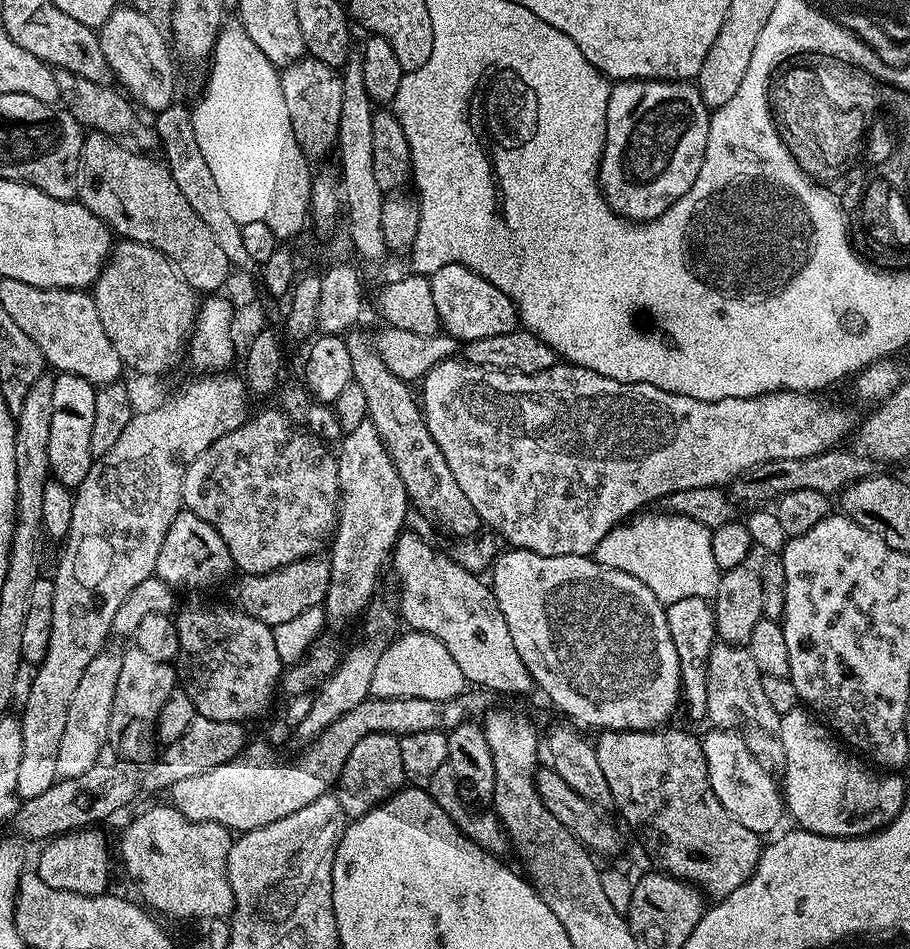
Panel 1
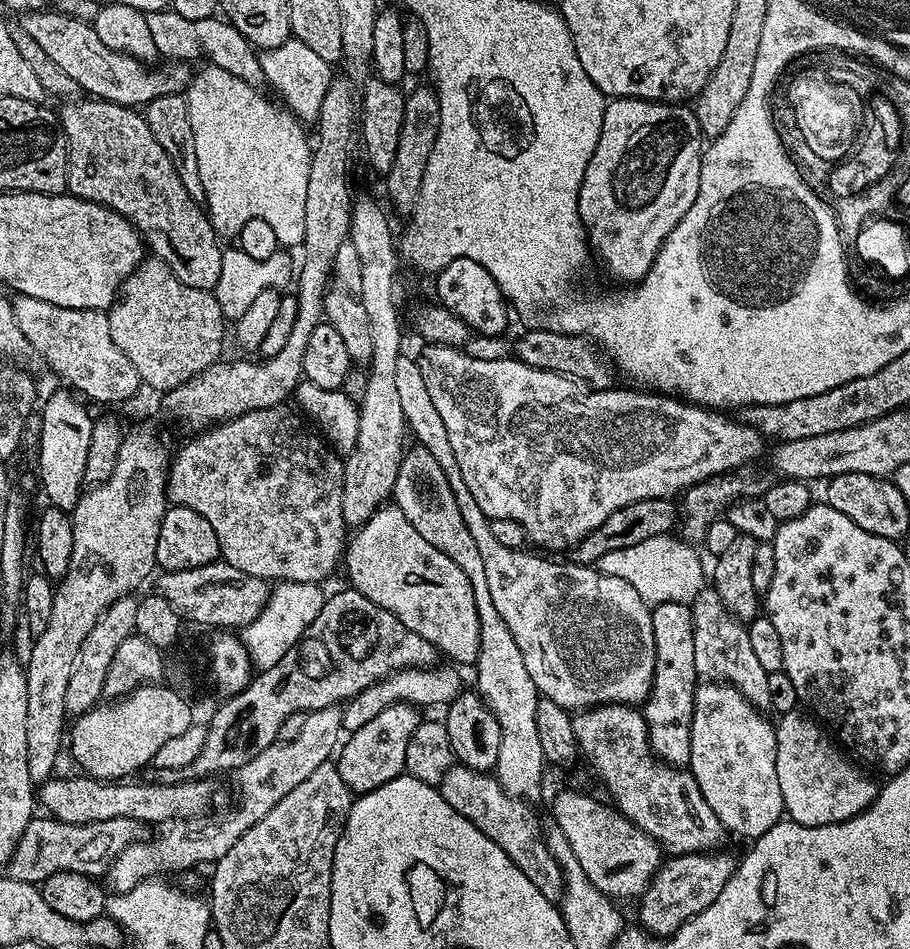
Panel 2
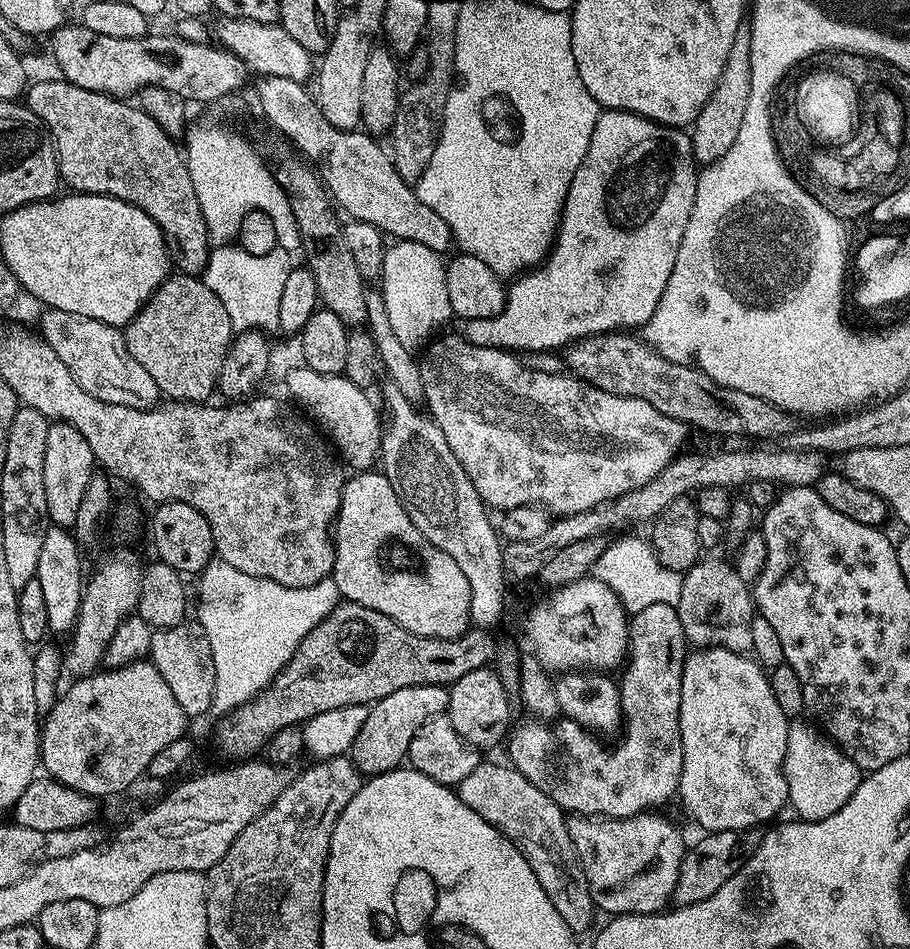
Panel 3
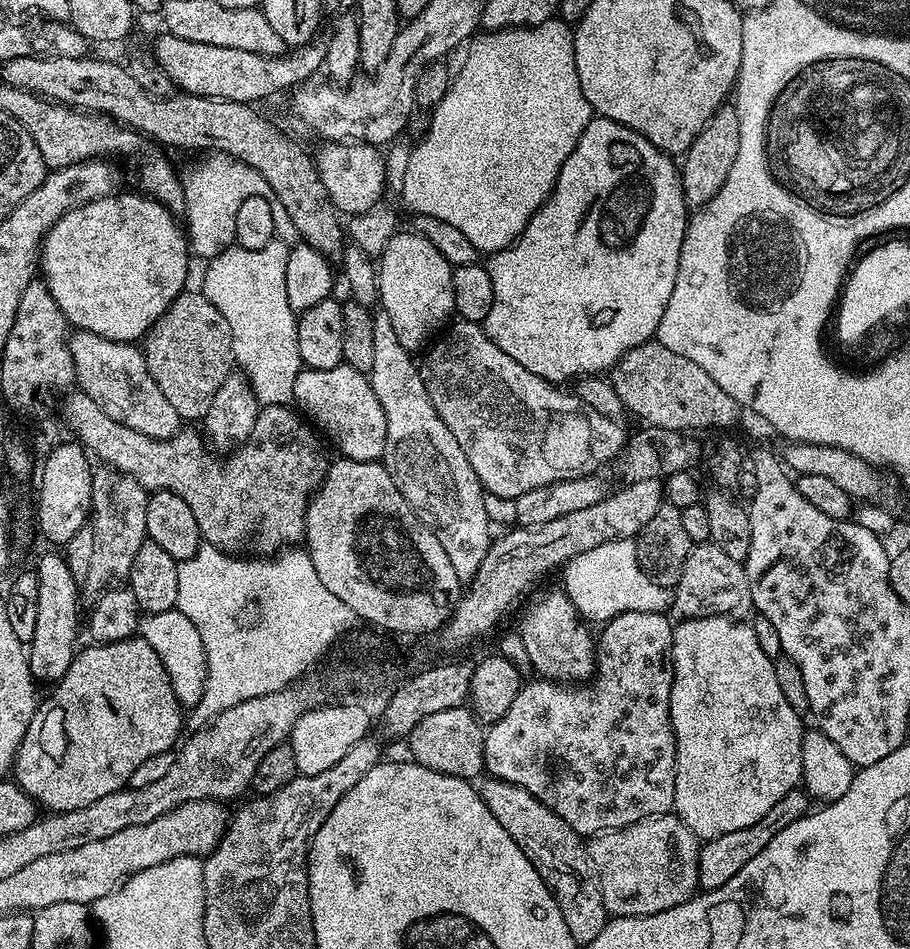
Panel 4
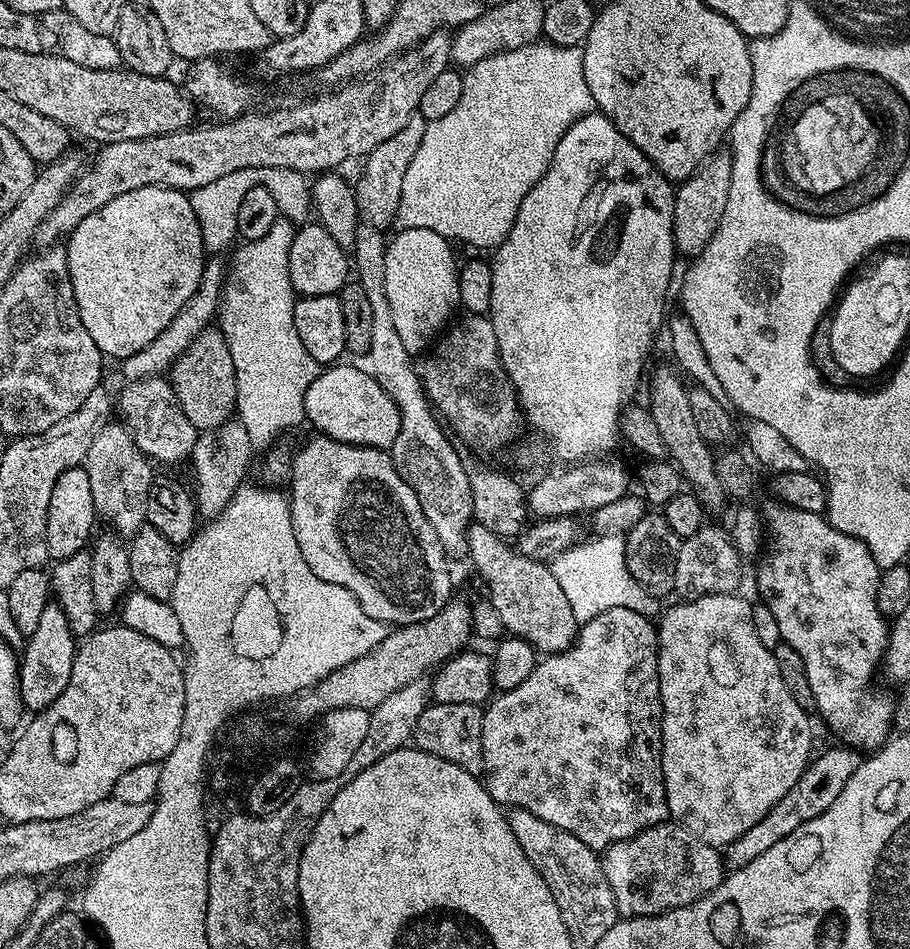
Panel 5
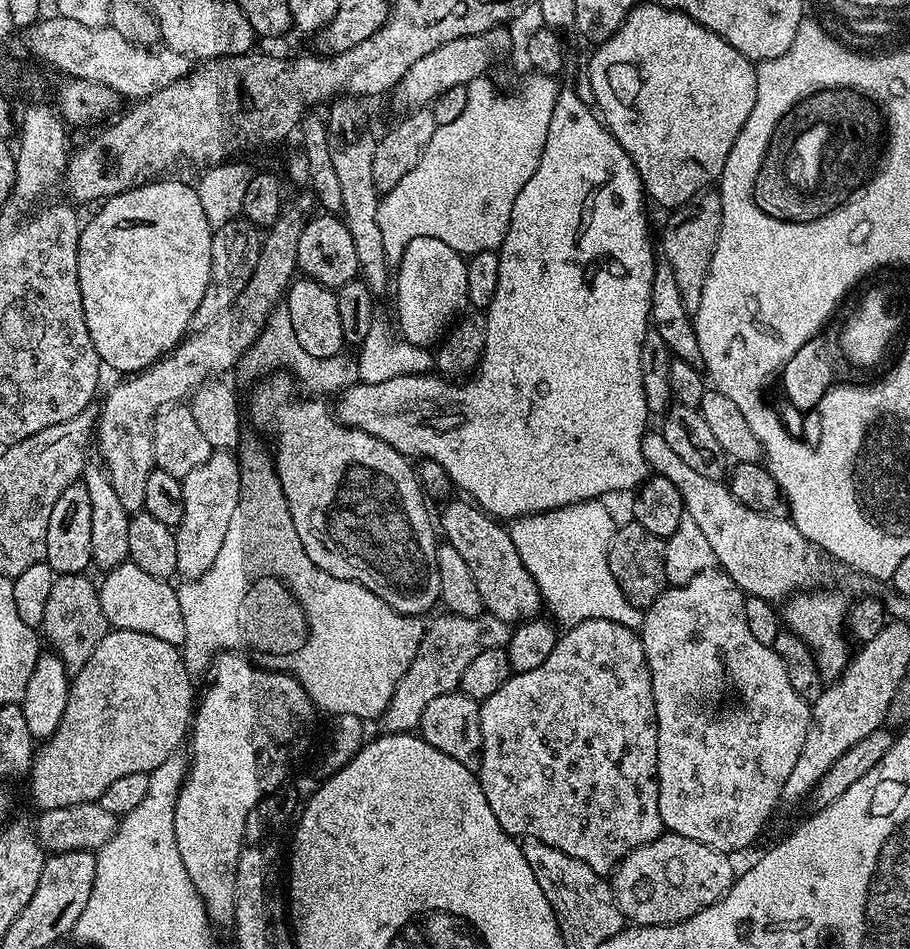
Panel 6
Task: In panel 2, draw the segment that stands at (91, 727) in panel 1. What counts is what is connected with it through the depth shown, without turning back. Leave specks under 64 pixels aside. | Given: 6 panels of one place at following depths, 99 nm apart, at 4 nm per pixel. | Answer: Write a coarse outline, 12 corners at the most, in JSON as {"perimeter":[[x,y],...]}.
{"perimeter":[[118,598],[78,652],[66,710],[101,703],[106,670],[134,635],[140,600]]}

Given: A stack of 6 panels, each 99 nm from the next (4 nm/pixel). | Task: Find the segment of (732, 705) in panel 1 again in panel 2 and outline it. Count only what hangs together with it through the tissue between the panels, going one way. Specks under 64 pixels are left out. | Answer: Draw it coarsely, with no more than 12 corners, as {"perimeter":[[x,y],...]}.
{"perimeter":[[706,586],[690,605],[694,666],[770,709],[745,621]]}

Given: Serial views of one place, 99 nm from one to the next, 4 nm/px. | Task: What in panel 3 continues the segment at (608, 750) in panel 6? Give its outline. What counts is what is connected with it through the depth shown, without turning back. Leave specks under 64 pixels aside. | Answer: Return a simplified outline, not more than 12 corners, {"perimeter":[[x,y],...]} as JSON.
{"perimeter":[[670,604],[628,626],[624,737],[511,729],[507,763],[565,813],[675,797],[686,641]]}

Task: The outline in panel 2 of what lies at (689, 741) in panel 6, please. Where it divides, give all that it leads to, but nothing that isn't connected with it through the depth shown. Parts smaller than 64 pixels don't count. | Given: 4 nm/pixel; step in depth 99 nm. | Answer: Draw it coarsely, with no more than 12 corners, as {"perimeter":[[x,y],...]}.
{"perimeter":[[731,684],[694,694],[687,767],[731,835],[785,815],[776,729]]}

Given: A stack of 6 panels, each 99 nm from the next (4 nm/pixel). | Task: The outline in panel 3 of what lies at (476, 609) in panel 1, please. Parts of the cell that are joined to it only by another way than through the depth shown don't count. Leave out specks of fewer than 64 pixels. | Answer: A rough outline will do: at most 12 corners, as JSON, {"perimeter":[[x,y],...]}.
{"perimeter":[[383,471],[345,479],[330,531],[344,600],[459,640],[470,584]]}

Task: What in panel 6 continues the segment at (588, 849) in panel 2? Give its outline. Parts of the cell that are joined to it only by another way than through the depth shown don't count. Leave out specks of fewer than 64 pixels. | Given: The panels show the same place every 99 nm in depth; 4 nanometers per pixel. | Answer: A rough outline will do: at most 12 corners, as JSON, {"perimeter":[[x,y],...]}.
{"perimeter":[[665,831],[614,873],[633,925],[682,922],[727,894],[729,853]]}

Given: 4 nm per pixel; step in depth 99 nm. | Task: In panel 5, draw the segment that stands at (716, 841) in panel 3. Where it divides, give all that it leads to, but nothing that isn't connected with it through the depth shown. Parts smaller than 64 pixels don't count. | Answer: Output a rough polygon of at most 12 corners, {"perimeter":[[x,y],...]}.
{"perimeter":[[826,749],[742,838],[722,852],[728,872],[818,818],[862,759]]}

